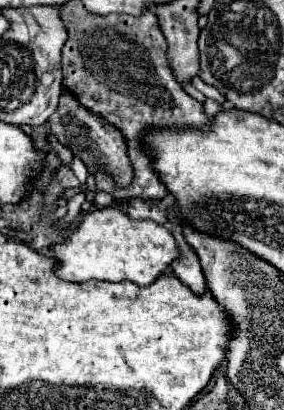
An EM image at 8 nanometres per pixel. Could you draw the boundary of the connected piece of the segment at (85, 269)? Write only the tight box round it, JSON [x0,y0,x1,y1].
[51,206,179,286]

